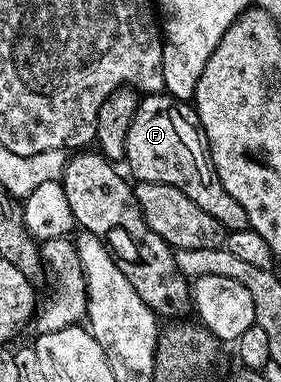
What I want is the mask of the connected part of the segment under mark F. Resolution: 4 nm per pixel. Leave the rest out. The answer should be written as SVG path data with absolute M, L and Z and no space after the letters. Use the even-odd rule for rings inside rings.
M167 94L145 95L134 114L134 122L130 122L130 134L126 134L124 160L137 176L137 181L158 182L182 190L190 202L202 206L206 214L218 218L228 232L248 228L246 210L242 210L235 198L230 198L226 186L222 186L216 177L204 134L200 131L200 119L191 103L175 100Z

